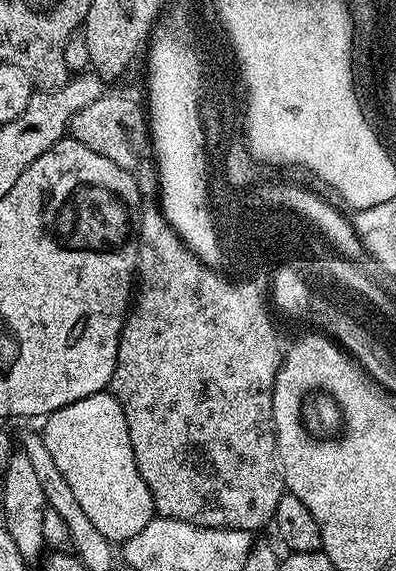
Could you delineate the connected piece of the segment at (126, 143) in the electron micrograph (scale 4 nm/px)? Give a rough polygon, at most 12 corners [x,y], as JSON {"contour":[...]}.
{"contour":[[106,92],[69,133],[123,171],[151,157],[146,110]]}

